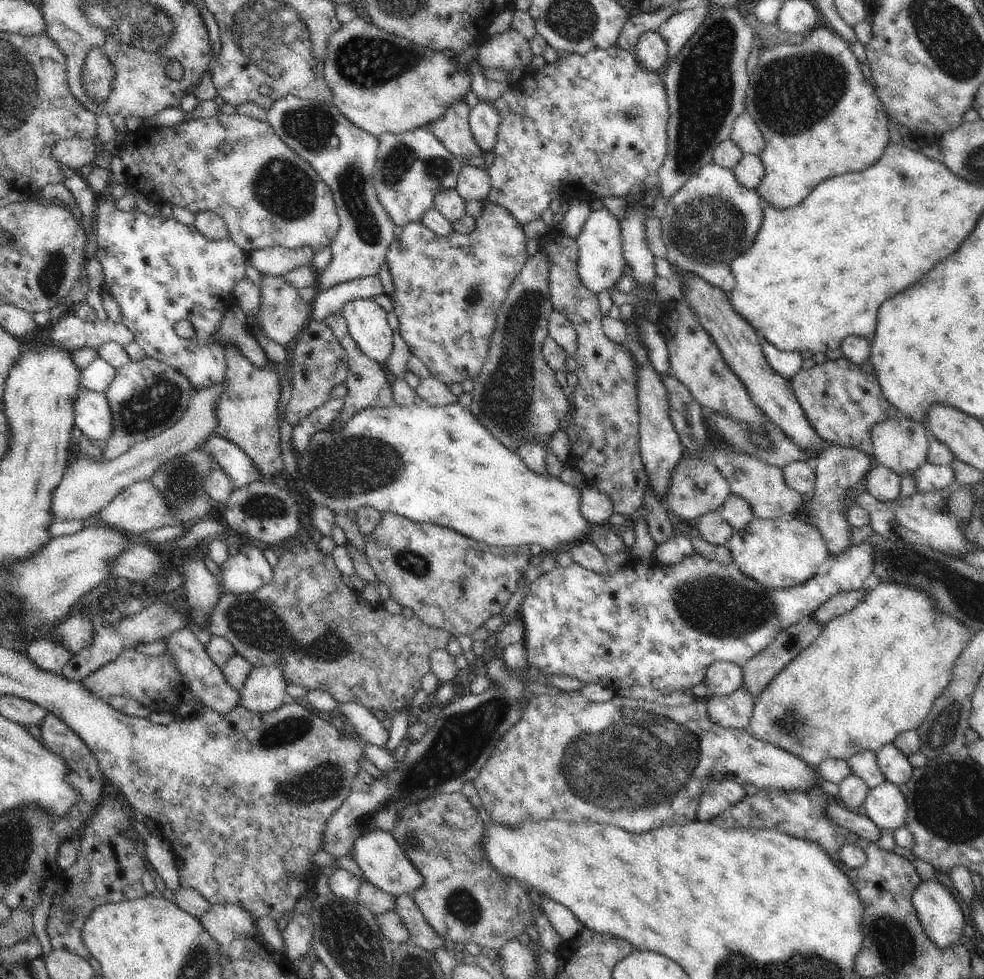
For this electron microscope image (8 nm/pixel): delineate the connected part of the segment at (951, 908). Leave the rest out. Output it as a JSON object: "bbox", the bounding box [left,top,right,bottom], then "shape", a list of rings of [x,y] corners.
{"bbox":[913,879,965,949],"shape":[[[938,879],[921,881],[913,892],[913,905],[928,938],[941,949],[960,943],[965,916],[960,904]]]}

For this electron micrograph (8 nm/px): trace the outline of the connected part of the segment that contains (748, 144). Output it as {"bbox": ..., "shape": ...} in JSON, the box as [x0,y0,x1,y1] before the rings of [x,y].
{"bbox":[730,110,766,155],"shape":[[[746,110],[733,122],[730,140],[740,148],[744,155],[756,155],[764,150],[766,140]]]}

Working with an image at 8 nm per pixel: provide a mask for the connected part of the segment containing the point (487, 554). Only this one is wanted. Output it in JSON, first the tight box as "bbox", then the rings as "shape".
{"bbox":[363,513,530,637],"shape":[[[381,513],[381,521],[373,532],[365,536],[363,551],[378,578],[378,583],[386,584],[391,598],[402,607],[412,608],[426,624],[447,630],[452,637],[471,635],[484,626],[494,614],[501,610],[518,590],[518,579],[530,568],[530,545],[521,547],[488,546],[476,542],[453,528],[432,523],[411,521],[396,513]]]}

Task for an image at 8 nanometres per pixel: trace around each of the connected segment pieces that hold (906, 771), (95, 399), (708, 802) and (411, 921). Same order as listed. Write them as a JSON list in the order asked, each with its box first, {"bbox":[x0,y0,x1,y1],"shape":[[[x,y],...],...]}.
[{"bbox":[877,743,913,787],"shape":[[[894,743],[885,744],[877,752],[877,763],[886,781],[897,787],[906,784],[913,773],[908,757]]]},{"bbox":[74,390,111,441],"shape":[[[81,390],[74,405],[74,426],[90,441],[108,440],[111,433],[111,408],[105,393]]]},{"bbox":[697,778,746,821],"shape":[[[734,778],[728,780],[712,780],[701,794],[697,810],[698,821],[711,821],[727,808],[738,804],[746,796],[744,786]]]},{"bbox":[395,894,444,953],"shape":[[[403,894],[395,897],[395,911],[402,917],[402,920],[408,927],[409,942],[425,948],[431,953],[443,946],[444,941],[426,922],[424,915],[413,901],[411,894]]]}]

